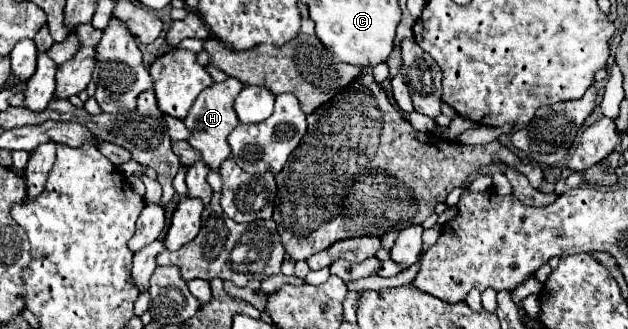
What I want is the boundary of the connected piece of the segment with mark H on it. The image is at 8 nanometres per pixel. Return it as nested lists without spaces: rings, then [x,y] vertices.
[[[228,77],[222,83],[214,83],[212,87],[204,89],[198,95],[198,99],[194,101],[188,117],[184,119],[186,127],[192,131],[192,137],[188,139],[188,143],[200,153],[200,161],[204,161],[204,165],[208,165],[210,171],[218,171],[218,167],[222,165],[222,161],[230,155],[230,147],[228,147],[226,137],[240,123],[232,105],[234,105],[234,97],[242,89],[244,89],[244,85],[240,81],[236,81],[236,77]]]

